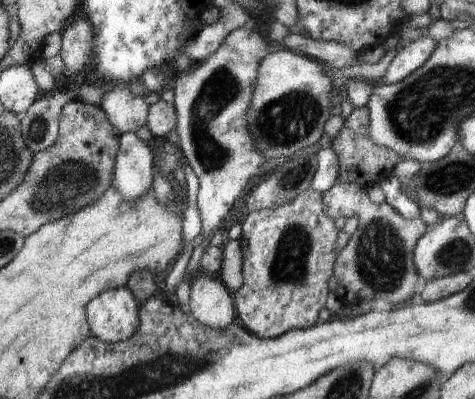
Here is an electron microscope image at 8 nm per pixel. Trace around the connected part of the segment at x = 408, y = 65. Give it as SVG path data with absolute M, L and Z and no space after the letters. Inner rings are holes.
M425 36L416 41L411 41L402 51L398 52L383 75L385 84L396 84L418 70L432 56L436 50L436 40Z

